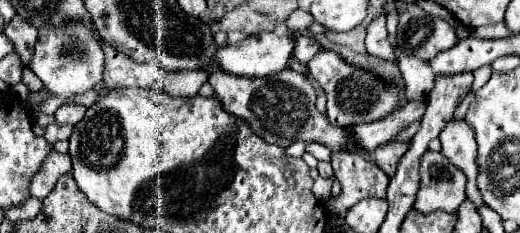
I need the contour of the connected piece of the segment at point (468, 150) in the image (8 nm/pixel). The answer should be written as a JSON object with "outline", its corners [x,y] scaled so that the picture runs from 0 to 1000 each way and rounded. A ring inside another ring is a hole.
{"outline":[[[875,511],[860,528],[860,545],[848,571],[848,657],[898,751],[898,845],[913,880],[913,897],[921,897],[929,863],[913,803],[917,614],[913,614],[913,562],[906,562],[906,536],[894,511],[887,519]]]}

